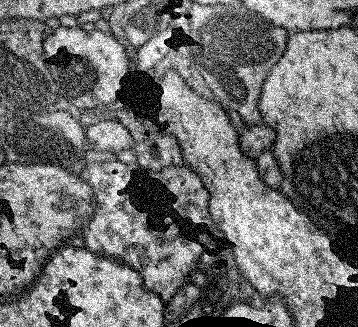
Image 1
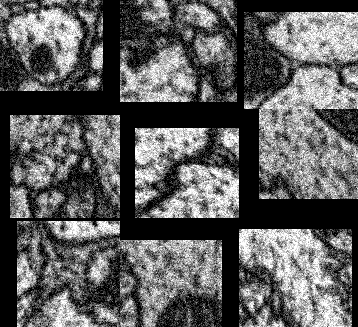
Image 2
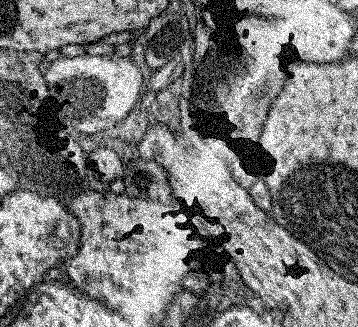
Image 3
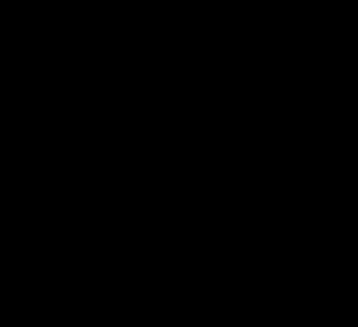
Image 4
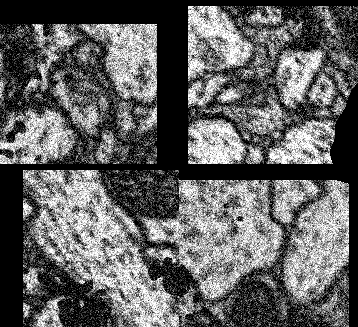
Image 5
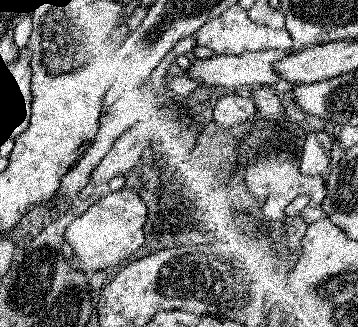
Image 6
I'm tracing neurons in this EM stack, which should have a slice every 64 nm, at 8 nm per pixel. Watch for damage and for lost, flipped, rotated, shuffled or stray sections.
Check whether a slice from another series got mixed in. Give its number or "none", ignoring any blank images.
6

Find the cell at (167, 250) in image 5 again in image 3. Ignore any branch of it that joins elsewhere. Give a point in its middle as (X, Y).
(260, 195)

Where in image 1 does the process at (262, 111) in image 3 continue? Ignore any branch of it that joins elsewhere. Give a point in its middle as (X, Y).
(234, 49)

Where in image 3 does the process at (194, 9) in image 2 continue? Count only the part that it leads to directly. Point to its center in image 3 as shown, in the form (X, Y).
(106, 165)

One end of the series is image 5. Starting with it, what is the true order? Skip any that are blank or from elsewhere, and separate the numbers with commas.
5, 2, 1, 3

